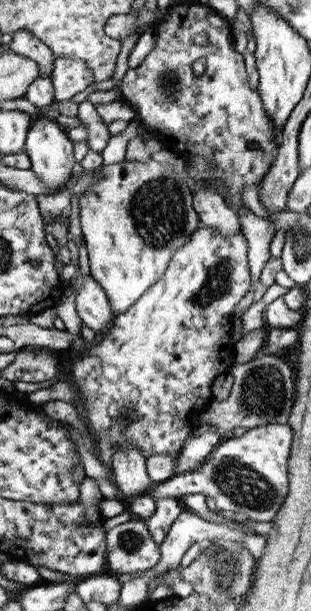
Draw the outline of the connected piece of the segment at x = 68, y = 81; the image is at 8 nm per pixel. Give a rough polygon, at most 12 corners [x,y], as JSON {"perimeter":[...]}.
{"perimeter":[[57,57],[58,100],[72,100],[96,80],[87,60]]}

